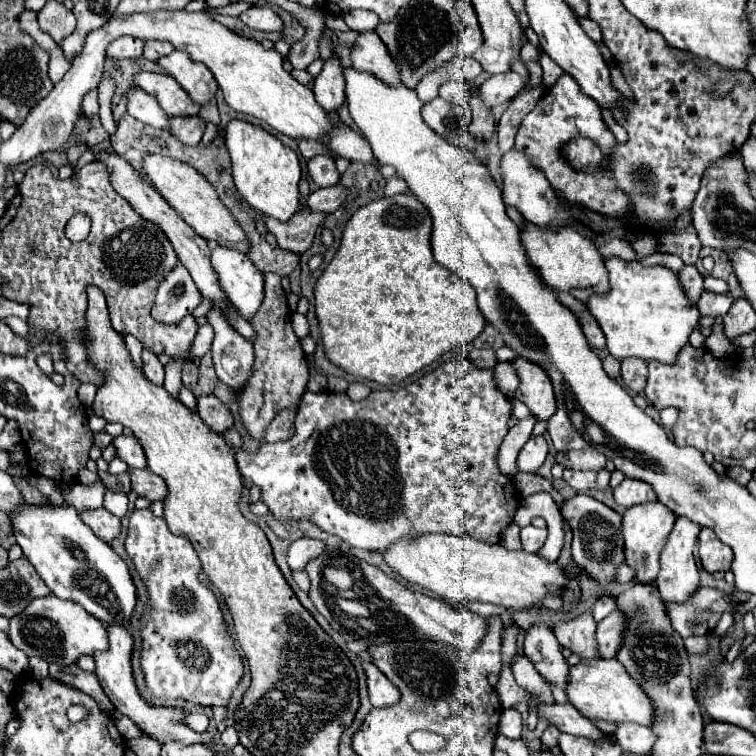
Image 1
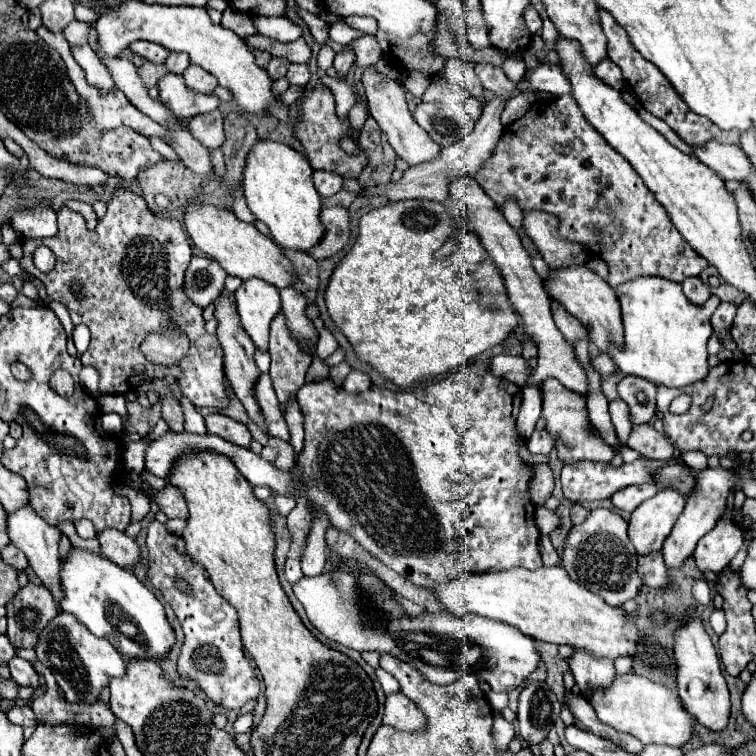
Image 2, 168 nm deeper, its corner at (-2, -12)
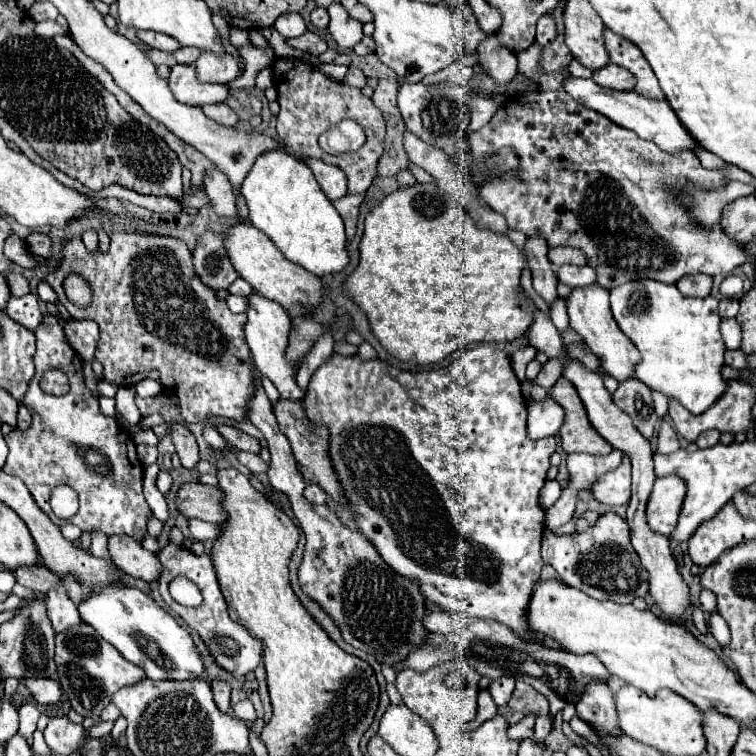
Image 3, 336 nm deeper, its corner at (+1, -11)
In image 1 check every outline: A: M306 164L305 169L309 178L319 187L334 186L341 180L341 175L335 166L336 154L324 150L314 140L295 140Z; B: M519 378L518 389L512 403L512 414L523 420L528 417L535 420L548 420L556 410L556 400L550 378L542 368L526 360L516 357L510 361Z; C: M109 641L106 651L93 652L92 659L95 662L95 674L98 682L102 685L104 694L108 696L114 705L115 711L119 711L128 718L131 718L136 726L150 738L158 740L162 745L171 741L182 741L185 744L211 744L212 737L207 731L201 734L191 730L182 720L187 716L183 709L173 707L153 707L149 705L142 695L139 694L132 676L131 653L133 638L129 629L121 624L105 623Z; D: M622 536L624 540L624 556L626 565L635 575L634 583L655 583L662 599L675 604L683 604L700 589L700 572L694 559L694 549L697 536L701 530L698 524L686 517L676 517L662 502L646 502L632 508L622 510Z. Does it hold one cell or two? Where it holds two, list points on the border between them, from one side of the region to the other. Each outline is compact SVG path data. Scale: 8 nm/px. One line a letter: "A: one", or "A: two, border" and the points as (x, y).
A: two, border (334, 159), (326, 154), (317, 154), (306, 164)
B: two, border (514, 398), (516, 397), (521, 401), (538, 419)
C: one
D: two, border (677, 517), (660, 552), (659, 571), (654, 580), (655, 582)

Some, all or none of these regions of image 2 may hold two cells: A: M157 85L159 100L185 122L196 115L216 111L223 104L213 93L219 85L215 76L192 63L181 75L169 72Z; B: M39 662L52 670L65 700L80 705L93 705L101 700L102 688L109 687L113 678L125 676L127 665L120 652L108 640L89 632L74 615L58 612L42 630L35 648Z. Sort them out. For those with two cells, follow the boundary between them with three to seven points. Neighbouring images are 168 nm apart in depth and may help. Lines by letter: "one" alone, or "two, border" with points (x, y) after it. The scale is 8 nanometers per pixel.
A: two, border (181, 75), (184, 82), (192, 89), (203, 93), (213, 93)
B: one

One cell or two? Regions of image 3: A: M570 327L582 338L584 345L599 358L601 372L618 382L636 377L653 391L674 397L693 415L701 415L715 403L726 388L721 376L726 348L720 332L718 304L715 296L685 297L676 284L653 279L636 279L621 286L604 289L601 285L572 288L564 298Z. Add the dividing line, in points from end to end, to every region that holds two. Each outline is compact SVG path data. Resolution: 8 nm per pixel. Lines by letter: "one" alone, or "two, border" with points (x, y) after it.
A: two, border (610, 290), (609, 304), (612, 317), (639, 355), (634, 364), (634, 375)

